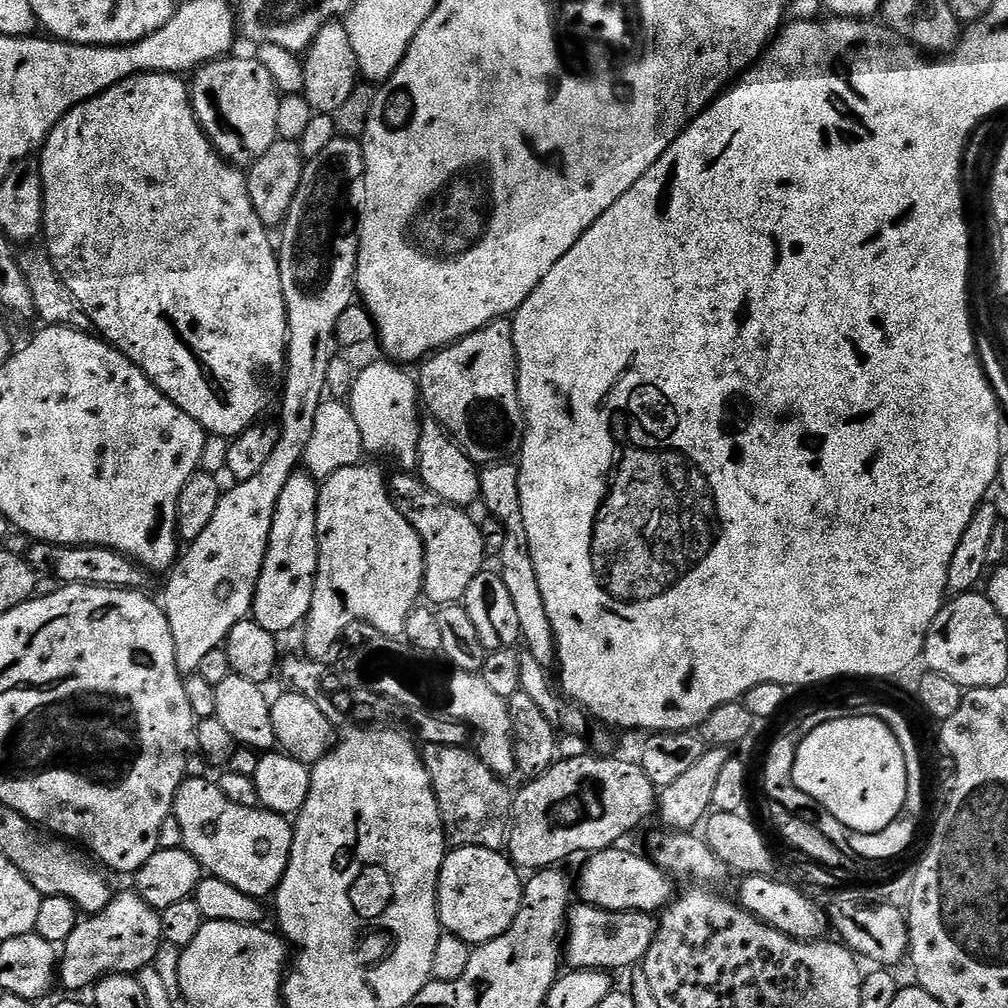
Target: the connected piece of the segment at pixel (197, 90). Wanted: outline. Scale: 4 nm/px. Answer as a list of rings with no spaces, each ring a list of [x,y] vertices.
[[[237,54],[227,58],[211,60],[208,64],[195,69],[190,80],[190,95],[192,97],[192,112],[200,129],[207,134],[213,149],[219,152],[229,164],[233,166],[251,166],[277,140],[278,130],[278,102],[281,94],[276,89],[274,78],[256,58],[243,60]]]

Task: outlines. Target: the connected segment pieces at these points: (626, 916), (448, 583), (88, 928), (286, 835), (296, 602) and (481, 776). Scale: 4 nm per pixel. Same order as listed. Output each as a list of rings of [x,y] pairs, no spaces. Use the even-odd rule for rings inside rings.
[[[583,902],[577,903],[566,921],[566,943],[562,952],[567,967],[609,974],[616,974],[619,968],[632,968],[635,964],[637,967],[646,950],[650,950],[650,942],[654,942],[657,923],[657,917],[650,912],[607,912]]]
[[[399,474],[391,477],[390,495],[392,504],[424,543],[424,586],[425,597],[433,600],[436,606],[459,604],[464,599],[470,582],[478,573],[485,571],[486,555],[480,525],[472,521],[465,509],[448,504],[431,492],[419,478],[412,474]]]
[[[121,891],[105,909],[96,915],[89,915],[77,923],[76,929],[70,934],[62,948],[62,959],[58,964],[58,984],[64,987],[68,994],[91,989],[93,983],[102,976],[113,976],[114,974],[136,974],[140,969],[151,965],[156,959],[158,950],[162,943],[160,935],[160,914],[157,909],[152,908],[139,894],[131,891]]]
[[[185,778],[180,783],[174,815],[178,818],[178,826],[182,826],[184,851],[199,862],[207,875],[257,898],[271,897],[275,893],[292,849],[293,825],[289,817],[259,806],[234,806],[234,802],[222,794],[219,783],[202,778]]]
[[[304,470],[297,471],[286,482],[278,506],[274,510],[274,522],[270,526],[270,538],[266,546],[266,558],[258,574],[258,582],[252,599],[251,619],[274,634],[299,629],[308,619],[310,602],[314,598],[314,582],[318,574],[318,498],[320,484]]]
[[[425,744],[421,747],[421,760],[430,777],[439,814],[443,820],[445,843],[452,848],[478,846],[482,849],[501,851],[507,843],[509,810],[512,809],[514,795],[505,785],[507,783],[493,774],[478,756],[465,747]]]

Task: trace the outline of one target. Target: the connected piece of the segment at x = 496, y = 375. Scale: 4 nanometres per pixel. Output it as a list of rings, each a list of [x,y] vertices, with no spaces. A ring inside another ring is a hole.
[[[505,318],[490,322],[474,334],[456,340],[447,348],[432,353],[419,365],[419,399],[428,407],[427,415],[448,432],[477,466],[508,462],[519,453],[524,441],[524,411],[520,405],[516,381],[516,347],[512,341],[512,321]]]

